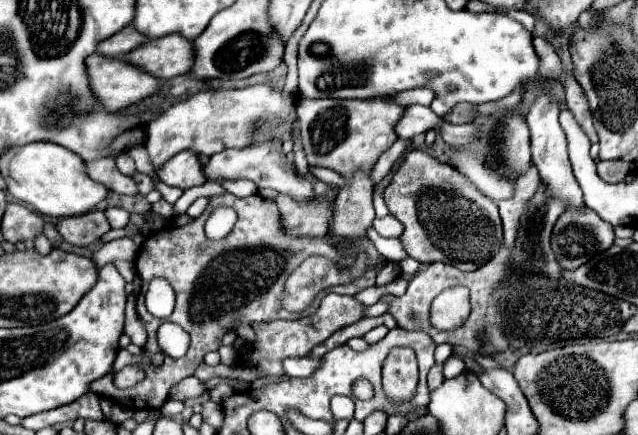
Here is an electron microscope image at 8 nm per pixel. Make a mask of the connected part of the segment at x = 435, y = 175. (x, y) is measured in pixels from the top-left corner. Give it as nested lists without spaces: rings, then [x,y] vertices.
[[[416,149],[406,153],[390,185],[384,189],[390,215],[402,225],[402,245],[420,263],[450,263],[462,271],[486,265],[502,245],[502,223],[496,203],[482,195],[464,175],[436,161],[430,153]]]

